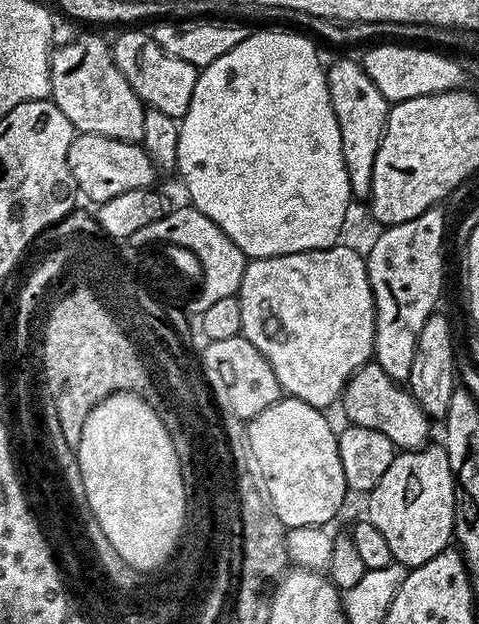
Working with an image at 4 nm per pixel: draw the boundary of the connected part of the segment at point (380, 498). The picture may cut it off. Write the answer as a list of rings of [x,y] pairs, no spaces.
[[[424,446],[414,450],[400,451],[393,458],[389,470],[381,477],[381,482],[366,493],[366,519],[377,530],[381,530],[381,538],[389,542],[391,559],[412,569],[429,562],[429,558],[437,558],[452,543],[455,531],[455,475],[451,472],[447,451],[441,446]]]

